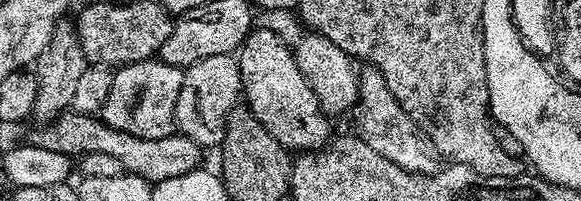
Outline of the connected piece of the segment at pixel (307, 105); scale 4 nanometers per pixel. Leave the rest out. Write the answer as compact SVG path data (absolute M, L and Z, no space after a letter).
M254 28L240 47L237 65L241 69L244 104L248 105L255 119L275 135L279 144L290 151L324 149L329 144L330 118L319 107L315 91L307 87L307 79L303 79L303 71L299 71L292 48L285 45L279 35Z

